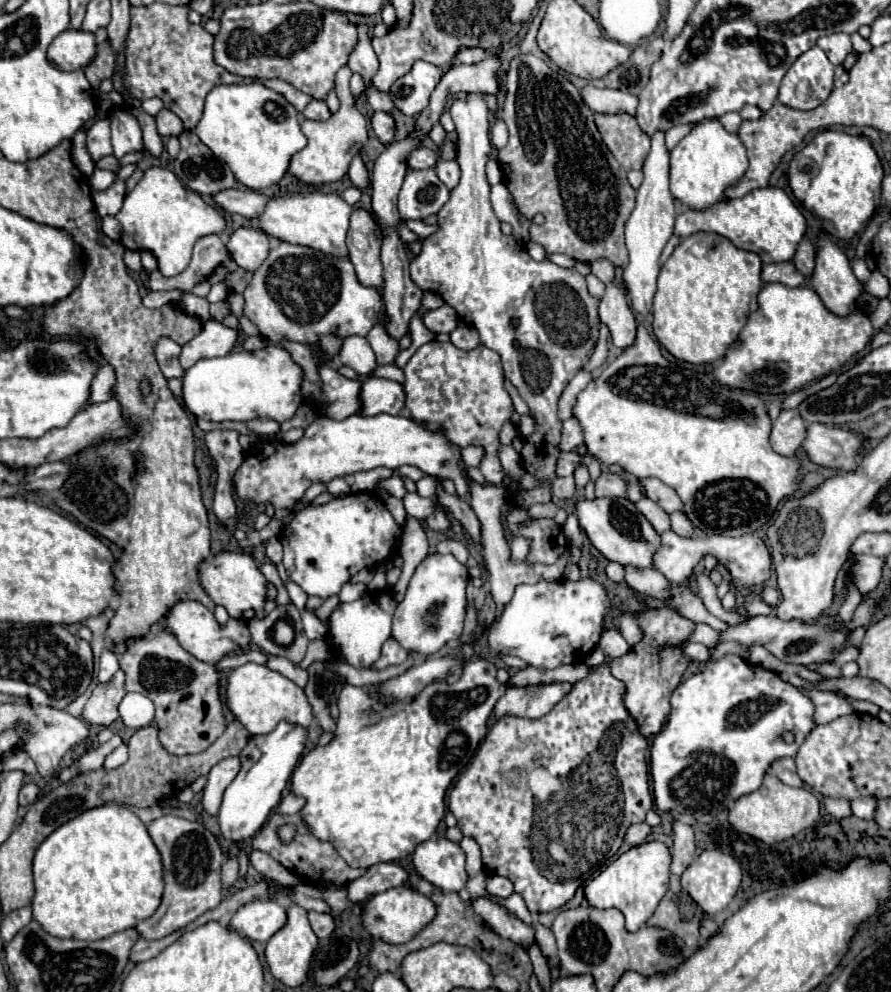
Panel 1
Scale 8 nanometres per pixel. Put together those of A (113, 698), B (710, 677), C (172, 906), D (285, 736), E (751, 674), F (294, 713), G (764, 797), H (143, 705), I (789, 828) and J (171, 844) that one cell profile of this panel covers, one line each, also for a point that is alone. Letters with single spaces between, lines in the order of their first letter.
A
B E
C J
D
F
G I
H

